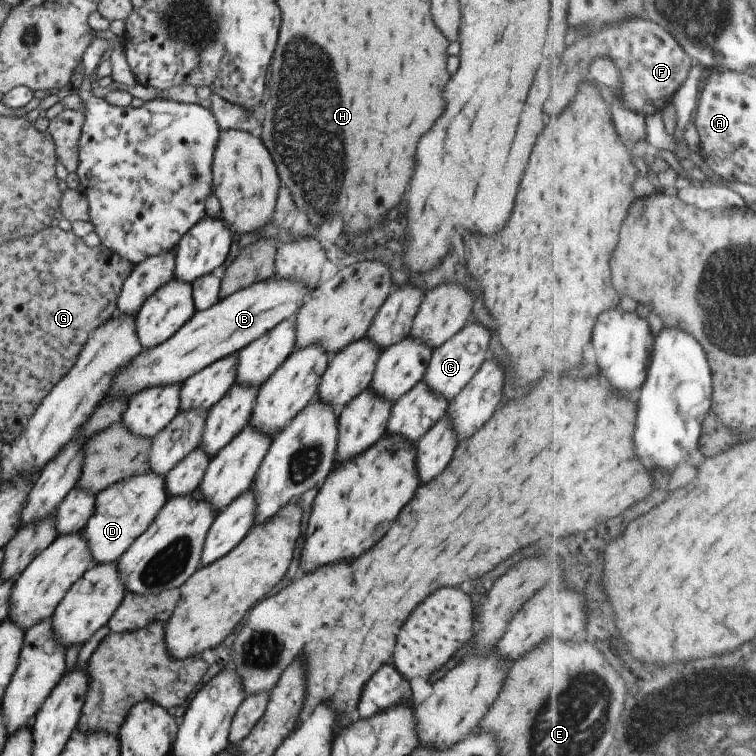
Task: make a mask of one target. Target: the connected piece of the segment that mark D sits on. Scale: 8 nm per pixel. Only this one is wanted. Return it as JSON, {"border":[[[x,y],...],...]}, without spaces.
{"border":[[[149,470],[100,490],[94,500],[93,512],[81,532],[89,545],[93,564],[115,562],[151,524],[167,499],[164,475]]]}

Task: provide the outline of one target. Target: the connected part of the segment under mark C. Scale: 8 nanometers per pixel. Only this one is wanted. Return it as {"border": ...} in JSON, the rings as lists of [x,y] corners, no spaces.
{"border":[[[467,322],[451,338],[448,338],[440,347],[432,350],[429,362],[426,364],[423,381],[436,395],[446,398],[448,402],[471,380],[485,361],[489,332],[477,322]]]}

